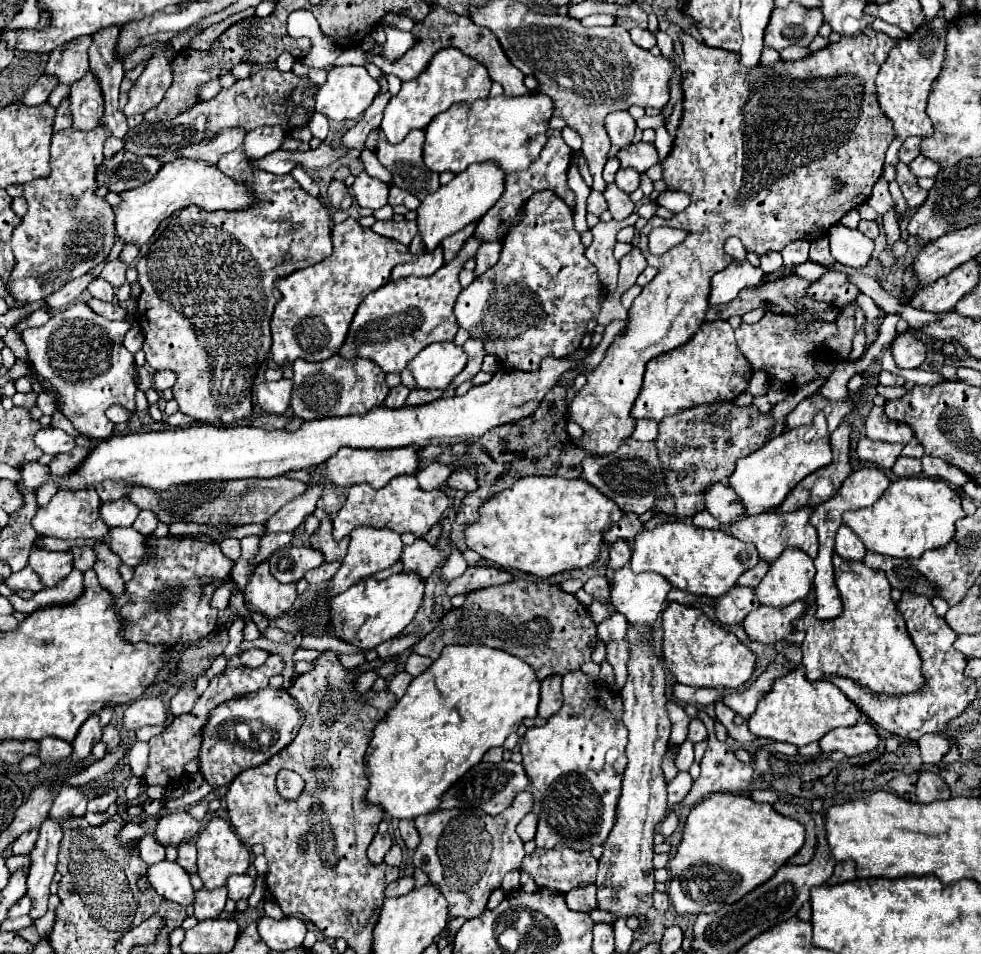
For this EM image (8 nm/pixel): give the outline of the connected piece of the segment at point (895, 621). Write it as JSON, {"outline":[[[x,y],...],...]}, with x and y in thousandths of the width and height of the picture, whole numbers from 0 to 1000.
{"outline":[[[850,582],[852,615],[858,626],[860,640],[852,649],[836,651],[830,647],[830,617],[826,617],[822,632],[824,638],[820,647],[811,649],[807,655],[822,661],[818,674],[818,695],[822,699],[822,710],[834,714],[844,708],[858,708],[871,712],[875,718],[883,718],[891,726],[917,729],[936,724],[942,720],[942,710],[938,705],[936,682],[924,661],[924,653],[907,628],[907,611],[897,599],[889,599],[877,588],[862,588]]]}

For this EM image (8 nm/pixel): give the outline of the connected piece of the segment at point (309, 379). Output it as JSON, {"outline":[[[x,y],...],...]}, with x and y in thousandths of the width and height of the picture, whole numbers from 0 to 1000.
{"outline":[[[340,372],[326,381],[314,381],[310,376],[300,381],[300,408],[298,408],[298,431],[300,435],[312,439],[330,439],[330,437],[351,437],[351,435],[369,435],[381,425],[389,425],[396,414],[393,391],[379,381],[377,376],[361,374],[351,376]]]}

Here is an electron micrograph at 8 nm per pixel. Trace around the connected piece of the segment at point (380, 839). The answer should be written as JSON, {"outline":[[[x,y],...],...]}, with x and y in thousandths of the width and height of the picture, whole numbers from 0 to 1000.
{"outline":[[[383,873],[377,888],[375,888],[375,900],[379,905],[389,905],[389,900],[396,894],[398,886],[400,886],[400,879],[398,879],[396,873]]]}

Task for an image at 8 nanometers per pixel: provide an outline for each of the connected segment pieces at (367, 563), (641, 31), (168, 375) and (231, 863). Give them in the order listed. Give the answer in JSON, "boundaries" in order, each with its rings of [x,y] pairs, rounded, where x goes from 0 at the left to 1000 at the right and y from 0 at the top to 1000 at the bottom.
{"boundaries":[[[[363,552],[357,559],[357,571],[355,571],[355,580],[349,588],[349,594],[345,596],[343,605],[338,605],[334,617],[340,624],[351,622],[365,607],[377,605],[377,603],[381,603],[393,594],[400,594],[408,586],[408,580],[410,580],[410,567],[408,567],[406,559],[400,559],[396,555],[381,555],[381,552]]],[[[656,28],[642,30],[642,37],[644,37],[644,43],[648,47],[652,47],[654,51],[665,51],[669,47],[669,39],[661,30],[656,30]]],[[[159,389],[157,391],[157,408],[167,410],[173,408],[179,401],[179,391],[177,389]]],[[[216,858],[210,869],[200,879],[202,888],[202,917],[208,923],[210,932],[222,932],[230,928],[230,921],[239,915],[251,915],[255,907],[255,892],[236,871],[236,867],[228,858]]]]}

